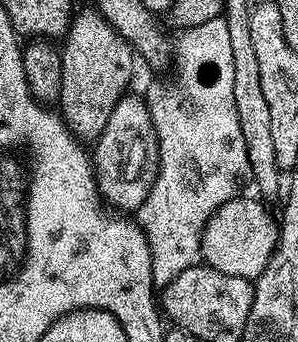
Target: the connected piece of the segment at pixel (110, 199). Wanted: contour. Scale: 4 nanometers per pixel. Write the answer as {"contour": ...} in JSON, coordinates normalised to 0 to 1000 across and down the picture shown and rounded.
{"contour":[[[426,269],[389,304],[342,392],[312,418],[309,471],[346,594],[396,620],[460,620],[530,512],[530,401],[487,284]]]}

